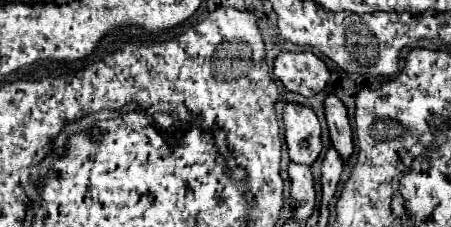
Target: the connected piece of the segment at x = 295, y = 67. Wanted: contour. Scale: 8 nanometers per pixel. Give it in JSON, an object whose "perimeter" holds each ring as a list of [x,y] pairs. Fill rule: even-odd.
{"perimeter":[[[310,50],[280,52],[280,56],[274,60],[274,74],[288,90],[302,96],[320,92],[330,78],[326,64]]]}

